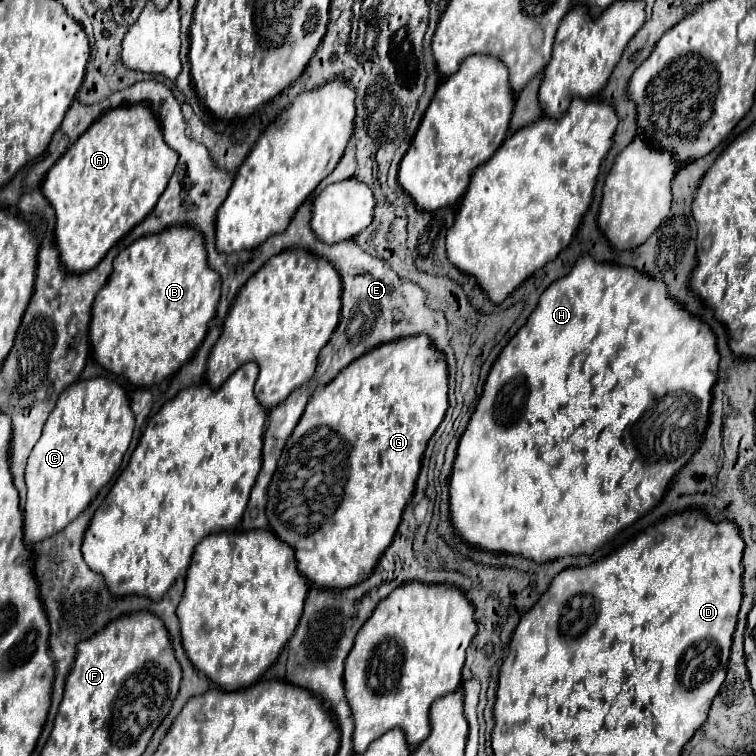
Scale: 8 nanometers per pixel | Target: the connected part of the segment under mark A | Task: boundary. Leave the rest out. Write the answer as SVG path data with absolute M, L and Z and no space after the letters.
M122 105L106 111L56 161L42 183L42 195L56 213L56 249L70 273L94 269L108 249L136 227L164 193L178 153L164 143L158 121L142 105Z

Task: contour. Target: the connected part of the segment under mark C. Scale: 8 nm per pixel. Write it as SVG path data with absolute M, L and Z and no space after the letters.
M102 377L76 381L60 395L26 465L26 543L38 543L52 537L90 505L98 491L120 469L132 431L134 413L118 383Z

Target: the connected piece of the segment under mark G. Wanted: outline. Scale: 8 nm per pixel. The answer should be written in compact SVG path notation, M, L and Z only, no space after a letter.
M414 335L414 337L396 339L396 341L378 345L370 353L364 353L362 357L352 361L342 373L338 373L338 377L334 377L334 381L330 381L330 385L318 385L318 389L314 391L314 397L308 401L308 407L302 419L298 421L296 429L288 437L284 453L280 455L276 473L268 485L268 507L266 507L272 531L276 533L280 541L286 541L294 549L298 569L310 583L322 589L348 589L352 585L362 583L374 571L374 565L378 563L380 555L386 551L386 547L396 535L396 529L402 519L402 511L414 493L422 455L426 451L430 437L442 423L446 409L448 409L448 367L446 367L444 355L438 353L438 349L434 349L432 341L426 335Z

